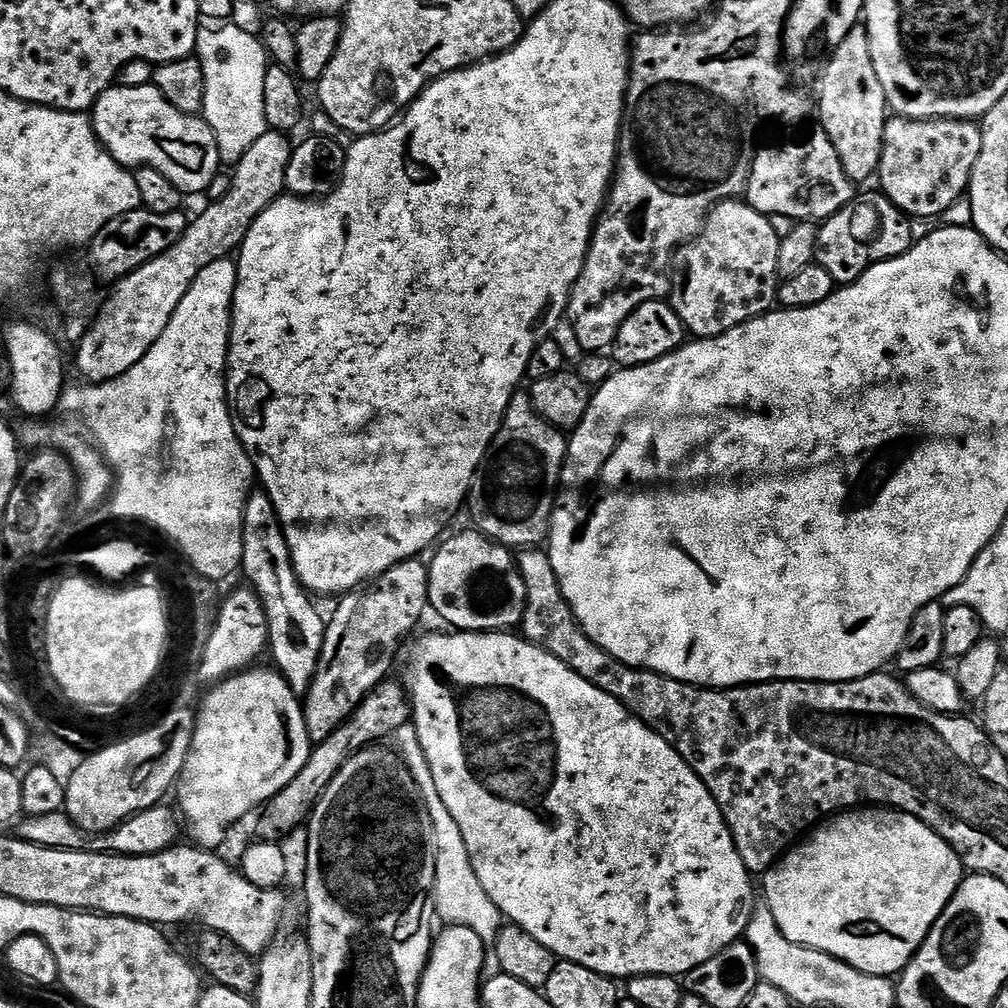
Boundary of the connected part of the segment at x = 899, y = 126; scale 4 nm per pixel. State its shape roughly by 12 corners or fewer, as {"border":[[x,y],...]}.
{"border":[[970,120],[884,127],[879,191],[939,218],[968,191],[982,150]]}

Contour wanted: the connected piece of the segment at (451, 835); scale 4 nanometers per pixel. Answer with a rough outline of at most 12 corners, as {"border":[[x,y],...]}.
{"border":[[411,722],[394,748],[434,830],[432,898],[445,925],[495,945],[500,911],[482,890]]}

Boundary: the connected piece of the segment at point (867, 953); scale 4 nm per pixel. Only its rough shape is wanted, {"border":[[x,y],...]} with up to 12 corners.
{"border":[[841,811],[762,876],[778,930],[903,972],[966,869],[926,822]]}

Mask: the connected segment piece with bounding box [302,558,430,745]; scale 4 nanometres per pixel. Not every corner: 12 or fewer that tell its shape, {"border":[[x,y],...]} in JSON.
{"border":[[428,564],[339,597],[302,700],[313,745],[389,679],[430,608]]}

